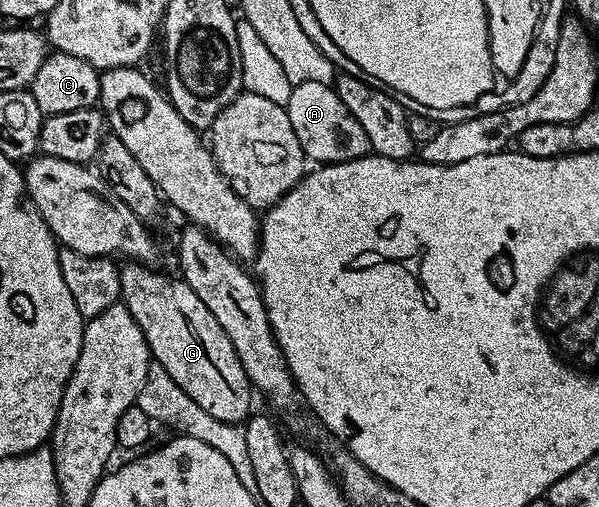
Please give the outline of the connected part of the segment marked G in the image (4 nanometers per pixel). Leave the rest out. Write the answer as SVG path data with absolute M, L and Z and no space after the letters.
M125 262L119 268L119 286L121 287L121 300L127 306L131 318L143 330L143 338L149 347L150 357L155 361L156 367L161 368L183 389L188 396L211 418L219 418L219 422L240 425L242 422L249 420L253 408L254 389L249 383L247 374L243 370L243 362L239 362L239 354L227 338L223 326L215 322L215 314L203 306L199 294L187 286L184 278L178 278L176 275L164 276L161 272L156 272L156 267L138 264L136 262Z

